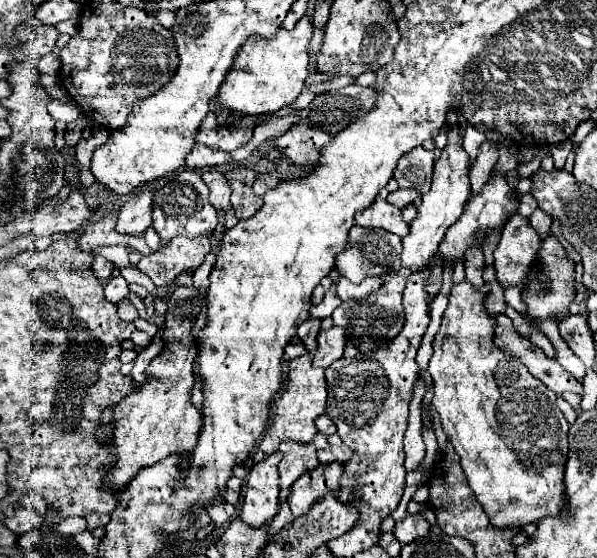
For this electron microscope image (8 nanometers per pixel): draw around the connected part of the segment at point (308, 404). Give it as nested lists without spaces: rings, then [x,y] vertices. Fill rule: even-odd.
[[[302,358],[292,360],[288,368],[288,382],[286,392],[276,402],[276,408],[272,412],[272,424],[264,432],[264,438],[260,442],[260,450],[270,456],[278,450],[278,444],[284,440],[294,440],[298,444],[308,444],[316,436],[314,420],[324,414],[326,410],[326,380],[322,368],[312,368],[312,362],[302,362]]]

